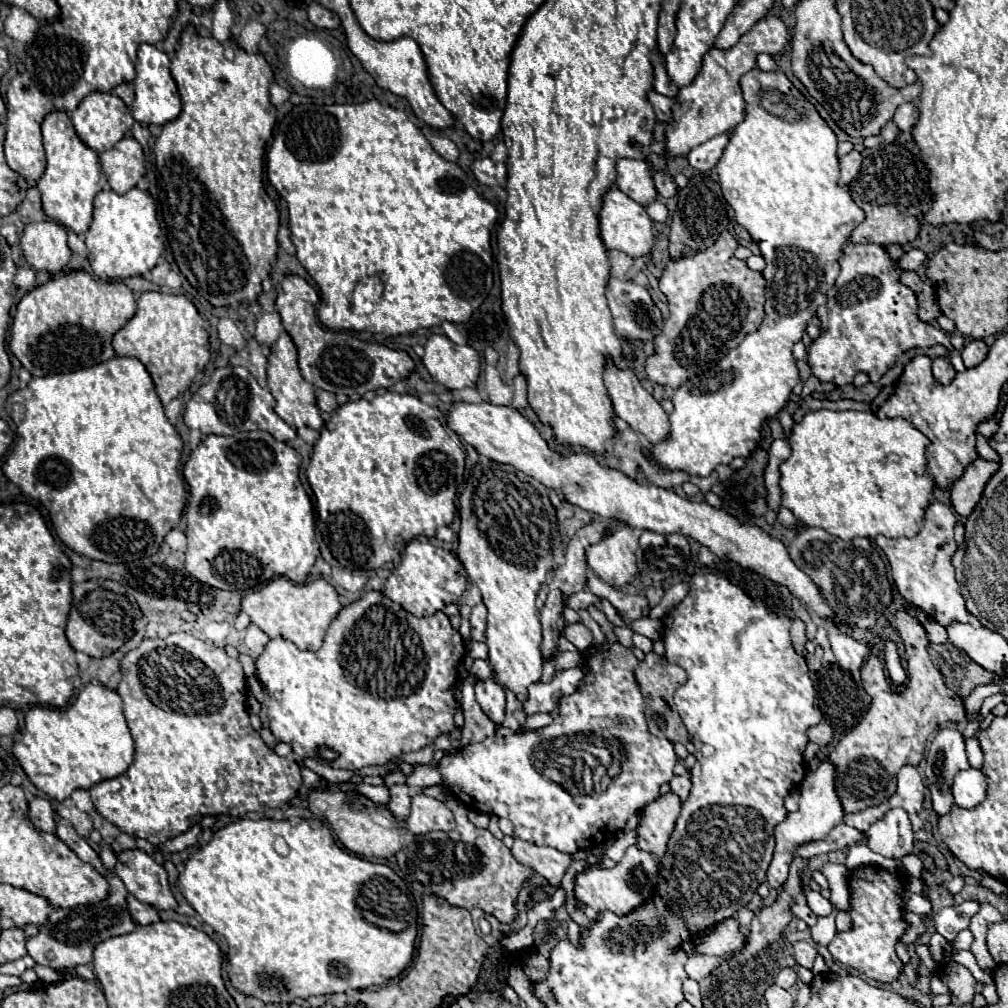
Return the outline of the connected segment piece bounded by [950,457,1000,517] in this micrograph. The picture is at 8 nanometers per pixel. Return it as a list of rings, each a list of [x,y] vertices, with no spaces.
[[[980,457],[968,465],[964,475],[950,489],[950,499],[952,499],[952,505],[954,505],[956,513],[960,513],[964,517],[968,517],[972,513],[972,509],[976,507],[976,503],[982,497],[982,491],[984,491],[986,483],[990,481],[990,477],[998,469],[1000,469],[998,463],[984,461]]]

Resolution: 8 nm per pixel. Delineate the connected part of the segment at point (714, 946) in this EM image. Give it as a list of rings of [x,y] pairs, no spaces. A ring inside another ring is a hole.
[[[732,917],[732,921],[724,921],[716,933],[708,933],[708,937],[702,937],[696,943],[686,943],[684,949],[696,949],[696,953],[708,953],[708,955],[730,955],[736,953],[744,945],[744,935],[740,933],[738,921]]]

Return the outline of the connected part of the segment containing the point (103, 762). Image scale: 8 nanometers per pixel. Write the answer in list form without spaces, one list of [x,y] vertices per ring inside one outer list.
[[[88,683],[76,701],[66,709],[48,709],[48,707],[32,707],[24,715],[24,733],[18,743],[14,743],[12,753],[16,761],[22,765],[28,779],[44,791],[50,799],[64,801],[76,789],[90,789],[100,781],[114,779],[130,767],[134,759],[134,743],[126,719],[122,715],[122,699],[116,691],[106,689],[104,685]]]

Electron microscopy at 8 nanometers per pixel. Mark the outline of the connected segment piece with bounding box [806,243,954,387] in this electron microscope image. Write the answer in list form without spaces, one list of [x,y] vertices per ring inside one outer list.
[[[854,245],[842,247],[838,259],[840,275],[832,291],[828,291],[828,301],[818,307],[816,317],[820,319],[820,337],[816,337],[808,347],[808,365],[814,377],[822,383],[836,383],[838,387],[854,381],[858,371],[870,375],[878,381],[908,349],[943,345],[951,353],[954,351],[948,335],[918,319],[918,303],[914,293],[904,287],[898,277],[900,269],[888,257],[880,245]]]

